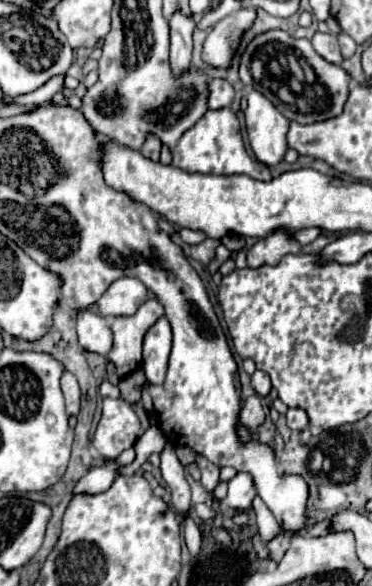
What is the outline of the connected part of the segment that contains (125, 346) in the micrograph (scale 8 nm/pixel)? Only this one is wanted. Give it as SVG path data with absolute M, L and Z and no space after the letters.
M157 299L145 301L135 315L115 317L111 321L113 349L107 359L117 367L119 377L133 373L141 367L141 345L149 327L163 315L163 305Z

